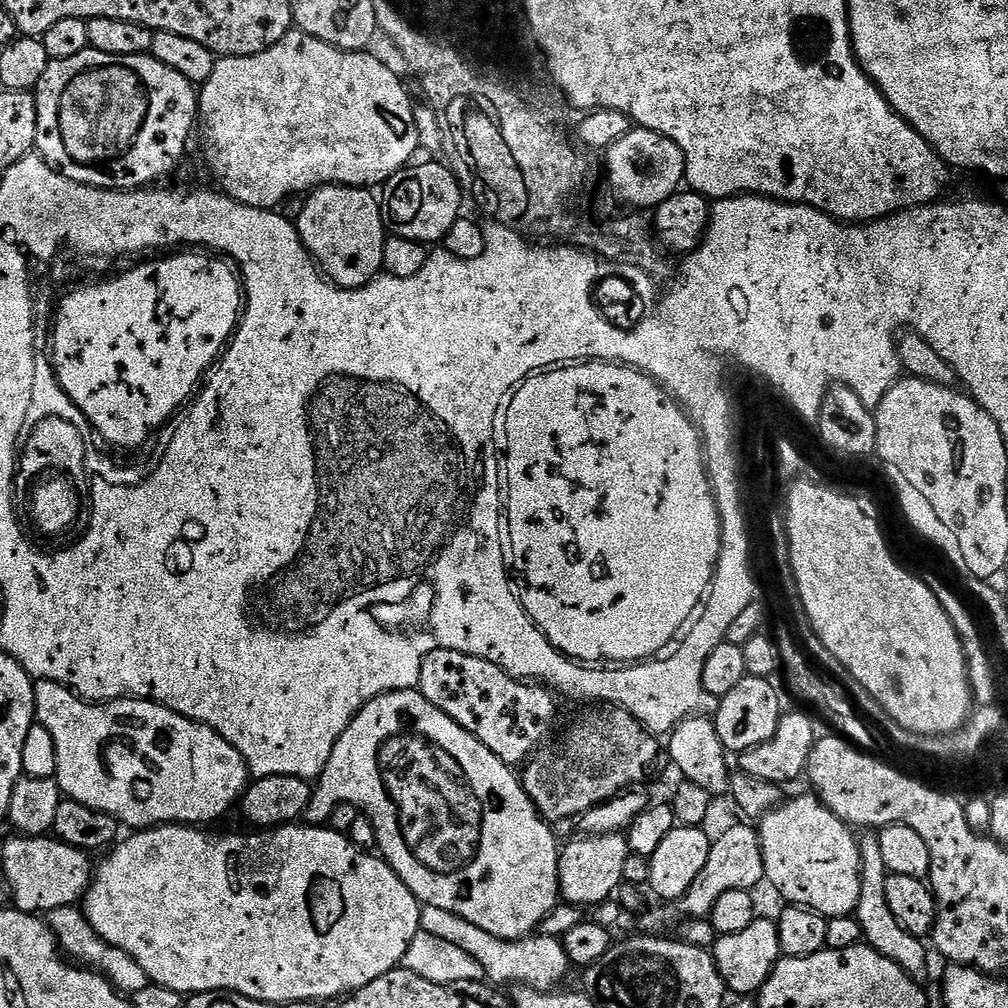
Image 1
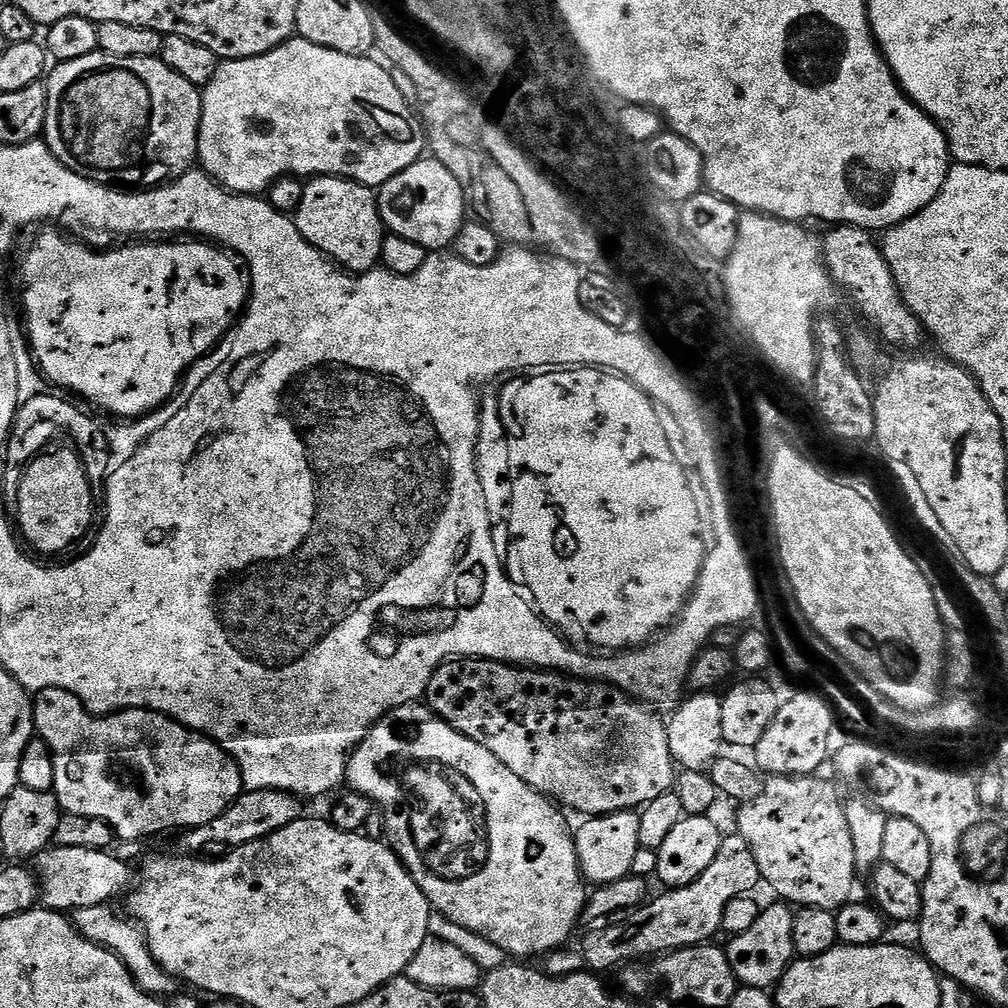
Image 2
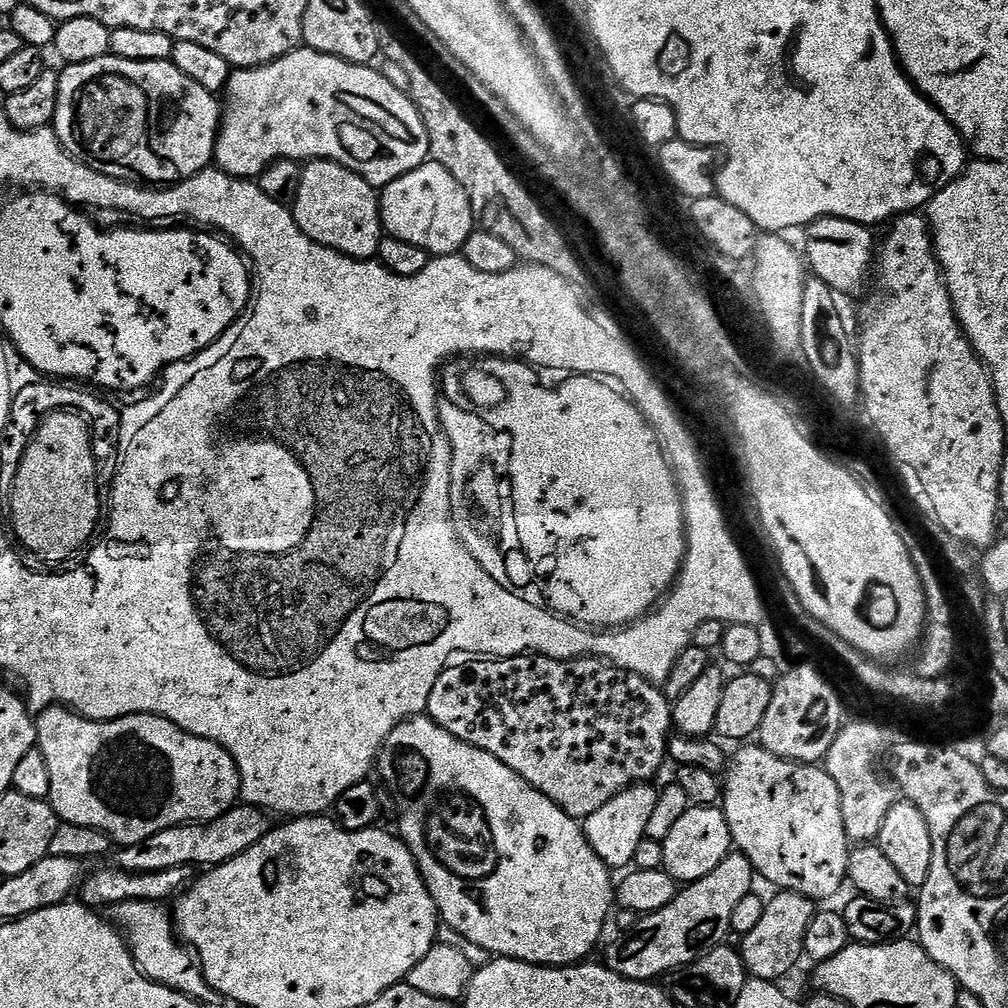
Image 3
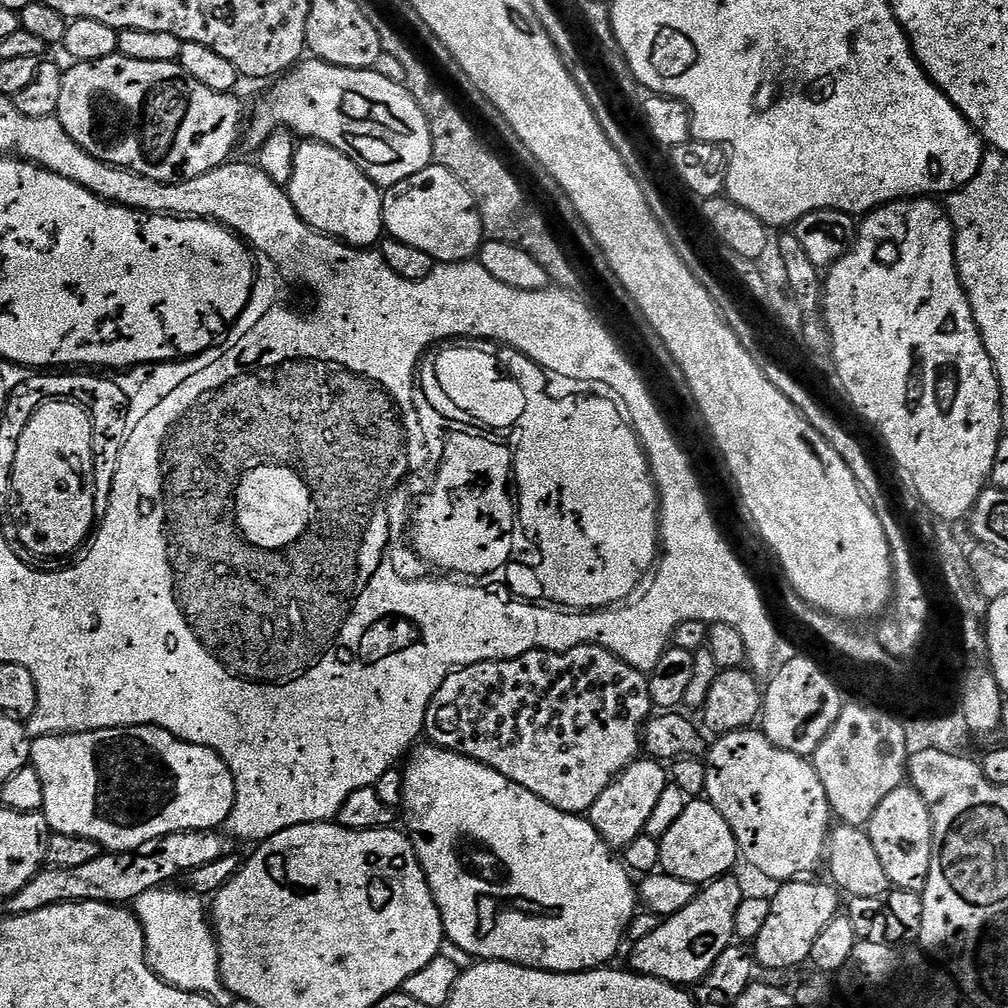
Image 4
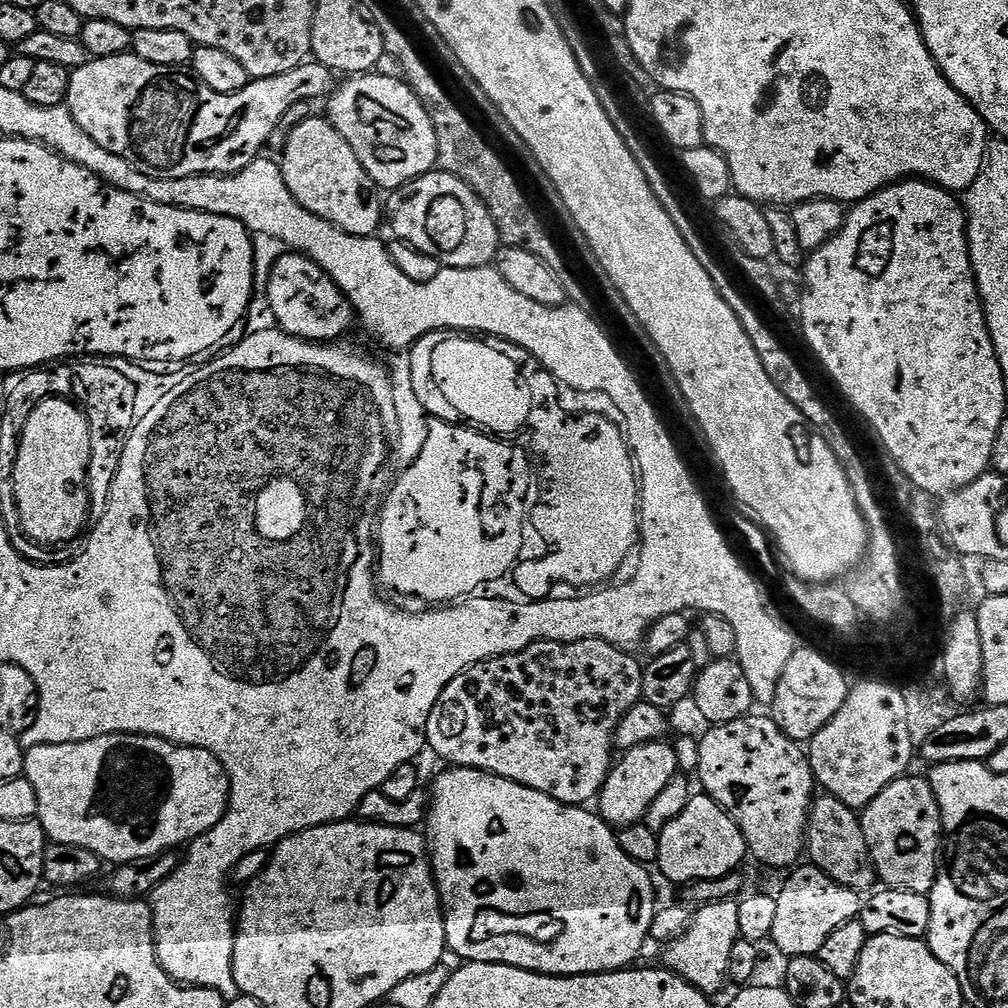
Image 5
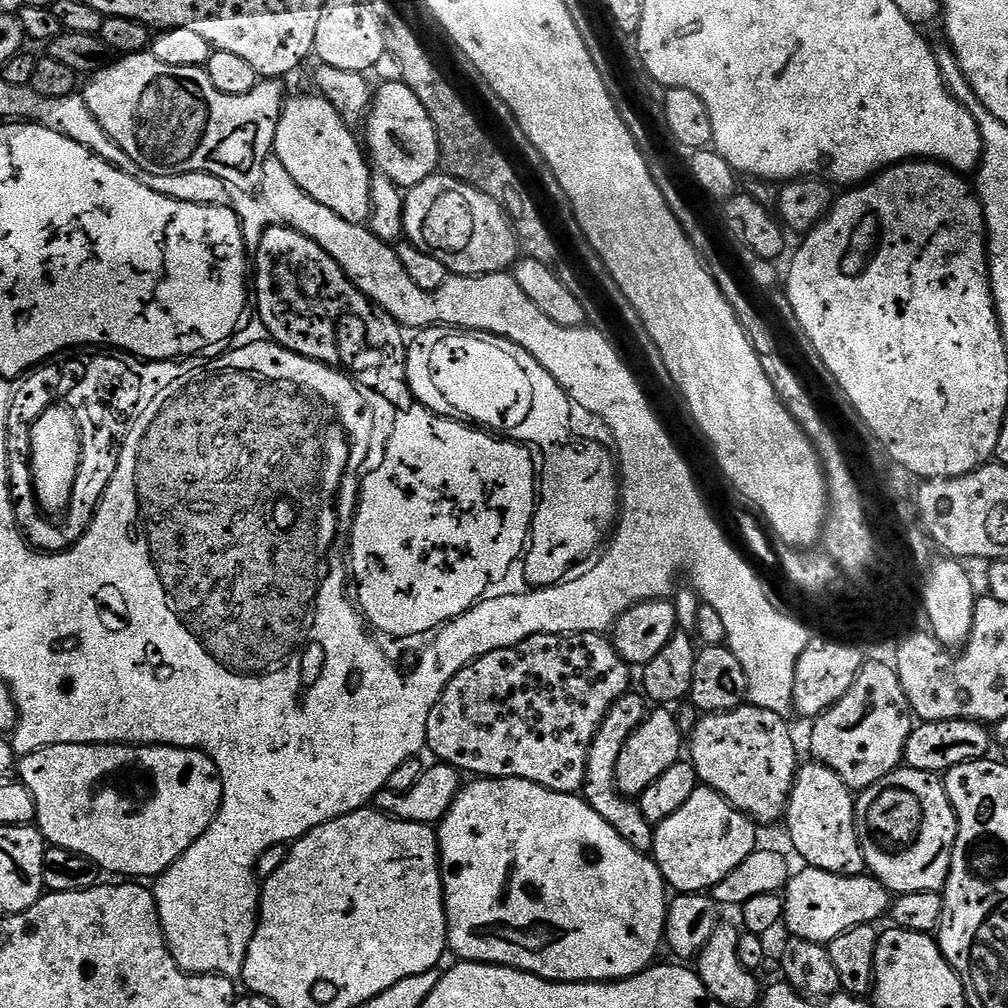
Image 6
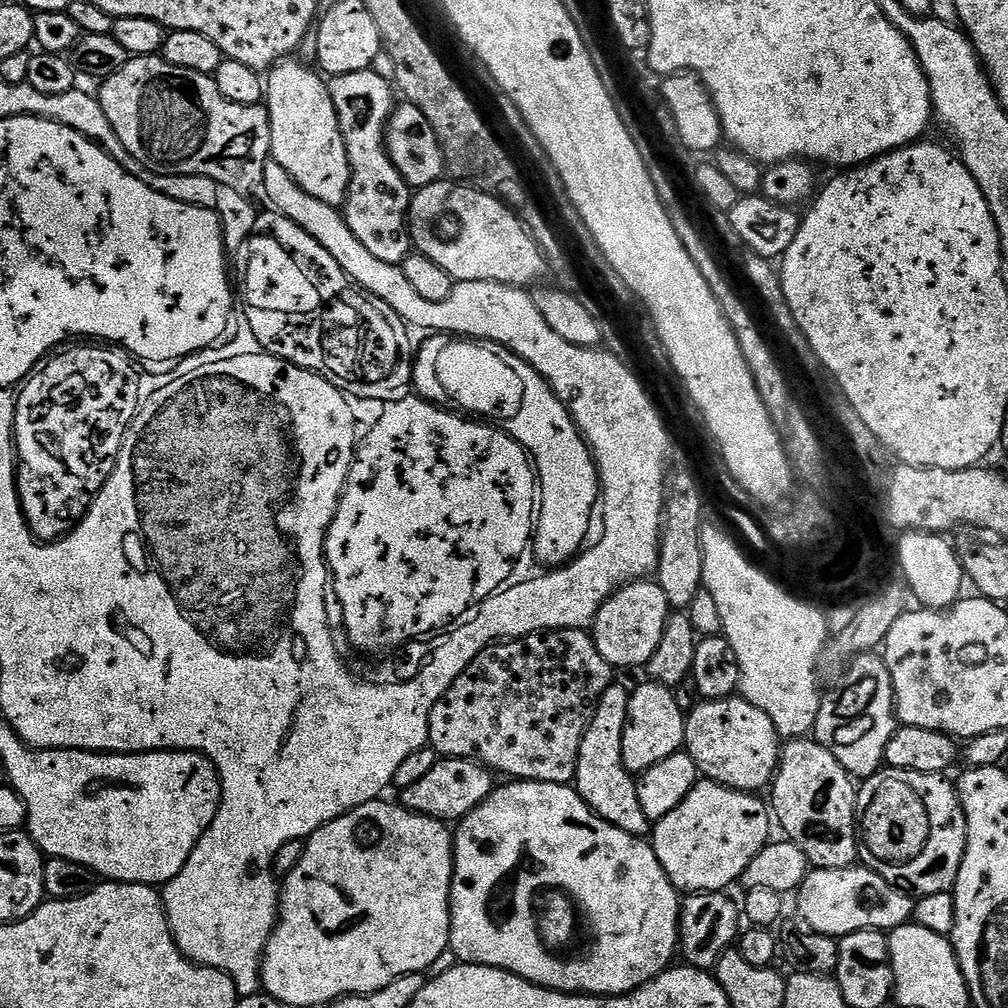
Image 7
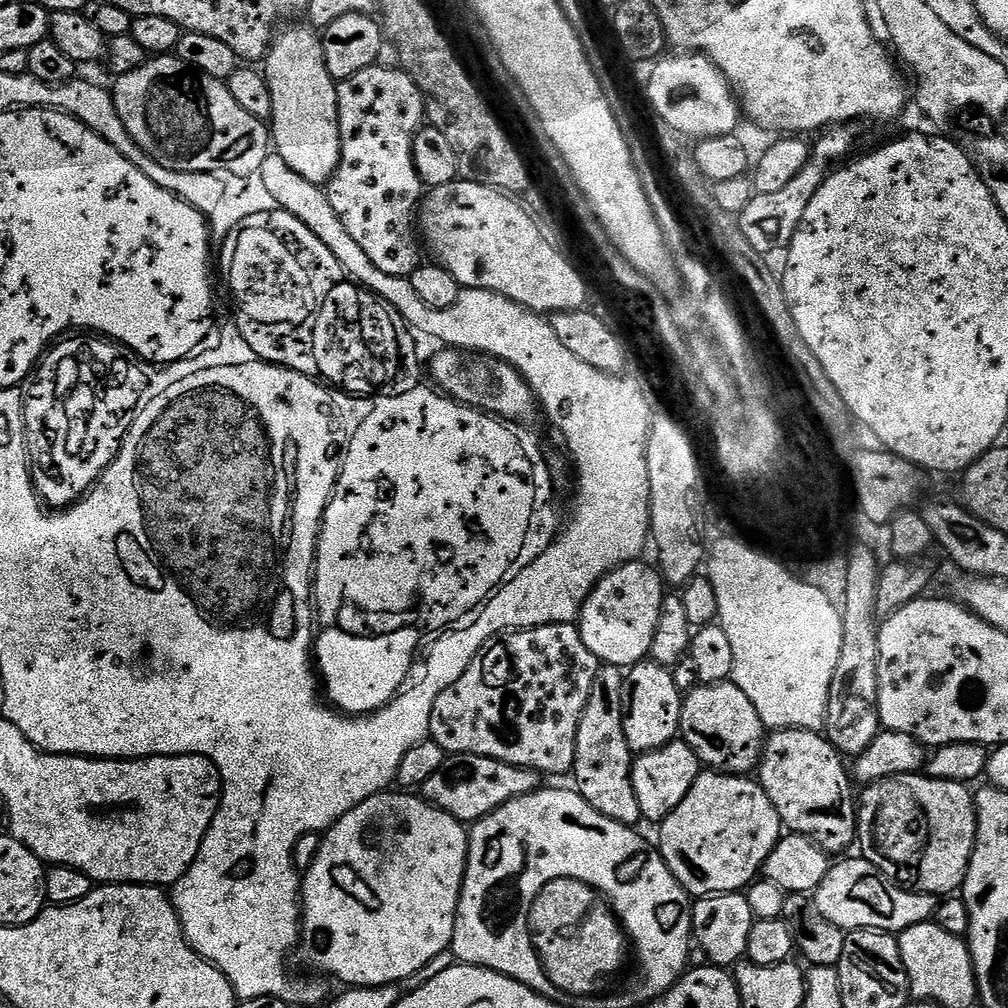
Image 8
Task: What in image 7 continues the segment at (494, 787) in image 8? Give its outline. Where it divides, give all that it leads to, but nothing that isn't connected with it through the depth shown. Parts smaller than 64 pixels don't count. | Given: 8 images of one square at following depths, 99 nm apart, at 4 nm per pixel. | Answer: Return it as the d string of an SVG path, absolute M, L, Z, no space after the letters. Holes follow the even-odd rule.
M442 758L436 763L434 770L426 774L414 786L403 789L398 796L399 803L423 816L445 822L459 822L472 813L488 795L494 791L493 773L479 764L477 760L457 760Z

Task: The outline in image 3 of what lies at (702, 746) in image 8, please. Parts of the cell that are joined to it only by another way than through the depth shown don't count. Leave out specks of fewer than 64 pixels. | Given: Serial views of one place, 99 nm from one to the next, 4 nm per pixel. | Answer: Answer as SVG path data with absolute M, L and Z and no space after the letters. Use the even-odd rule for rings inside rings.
M752 746L741 747L744 749L733 760L731 757L730 763L726 768L726 775L722 780L722 811L726 822L730 826L733 845L752 864L752 871L759 879L761 876L762 879L769 880L772 884L777 884L775 886L777 889L785 892L797 892L808 897L813 902L830 899L840 887L845 887L848 878L848 853L850 851L850 841L846 834L846 826L842 826L840 791L834 782L834 778L830 778L828 771L823 767L817 766L815 763L796 763L776 757L761 746L754 746L754 748L748 747Z

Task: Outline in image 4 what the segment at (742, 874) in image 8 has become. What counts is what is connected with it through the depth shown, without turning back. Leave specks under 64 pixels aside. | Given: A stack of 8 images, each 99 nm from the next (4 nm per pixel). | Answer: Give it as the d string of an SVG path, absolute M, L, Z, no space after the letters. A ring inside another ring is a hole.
M704 798L689 799L682 818L678 818L678 822L674 822L674 826L670 826L670 830L666 830L666 834L660 837L659 842L660 868L669 872L674 878L682 878L697 886L711 884L719 876L729 875L733 871L732 867L735 866L736 860L738 864L736 839L726 822L726 818L722 818L719 810Z

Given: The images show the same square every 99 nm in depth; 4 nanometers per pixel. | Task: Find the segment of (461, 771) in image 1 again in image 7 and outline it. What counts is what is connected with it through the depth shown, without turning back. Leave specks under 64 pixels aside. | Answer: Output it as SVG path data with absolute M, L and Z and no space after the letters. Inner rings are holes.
M516 780L504 783L508 784L502 785L501 788L499 785L488 795L488 799L483 800L472 813L459 821L454 832L451 955L456 955L455 959L462 964L484 964L488 968L500 968L503 972L513 972L523 980L539 984L542 988L550 988L553 992L586 996L627 996L636 988L641 988L646 982L653 980L657 972L665 971L673 963L672 955L677 955L678 952L682 896L662 870L651 843L639 836L626 834L626 830L618 830L618 826L610 826L610 822L606 822L589 808L588 803L576 793L575 787L537 780ZM552 888L561 888L576 899L576 904L584 911L584 916L588 919L588 928L592 931L592 941L585 946L584 952L570 957L569 960L555 956L544 945L545 940L552 948L564 948L576 936L576 908L566 893L555 892Z

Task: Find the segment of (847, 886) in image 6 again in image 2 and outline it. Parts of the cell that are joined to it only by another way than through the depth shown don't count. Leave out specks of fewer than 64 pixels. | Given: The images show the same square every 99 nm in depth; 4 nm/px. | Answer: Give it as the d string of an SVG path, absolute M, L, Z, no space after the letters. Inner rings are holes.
M775 902L761 911L758 922L750 926L750 930L742 930L742 934L731 937L726 944L728 961L736 975L737 985L746 988L775 989L792 965L796 956L794 946L794 912L787 903Z

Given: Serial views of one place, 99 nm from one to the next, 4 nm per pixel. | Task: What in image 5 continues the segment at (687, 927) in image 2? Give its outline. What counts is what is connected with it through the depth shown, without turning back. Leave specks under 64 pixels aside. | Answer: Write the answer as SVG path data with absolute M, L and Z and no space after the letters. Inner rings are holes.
M735 899L701 904L691 913L688 929L678 940L671 941L667 945L669 960L667 963L677 976L681 976L686 982L693 984L699 992L712 998L715 997L715 992L723 990L724 983L729 983L730 952L734 950L739 939L738 903Z

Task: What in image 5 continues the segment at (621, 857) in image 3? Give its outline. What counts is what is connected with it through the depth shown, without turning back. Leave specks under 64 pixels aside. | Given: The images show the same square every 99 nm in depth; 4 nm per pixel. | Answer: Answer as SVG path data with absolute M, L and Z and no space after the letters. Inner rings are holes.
M664 740L636 744L621 756L624 757L621 760L619 757L613 763L612 771L608 773L598 797L598 815L616 830L641 823L650 810L650 805L654 803L654 798L662 794L666 782L670 782L670 778L678 772L678 760L675 758L673 745Z

